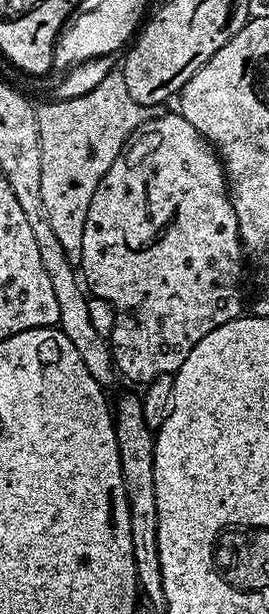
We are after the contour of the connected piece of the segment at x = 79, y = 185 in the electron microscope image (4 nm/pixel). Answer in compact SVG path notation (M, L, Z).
M121 70L104 76L90 91L70 99L39 104L36 110L39 123L39 144L42 150L42 201L47 223L61 242L67 259L73 266L79 266L81 259L82 236L85 232L86 217L89 215L90 201L102 177L114 163L131 136L150 117L149 108L142 106L130 97L125 77Z

